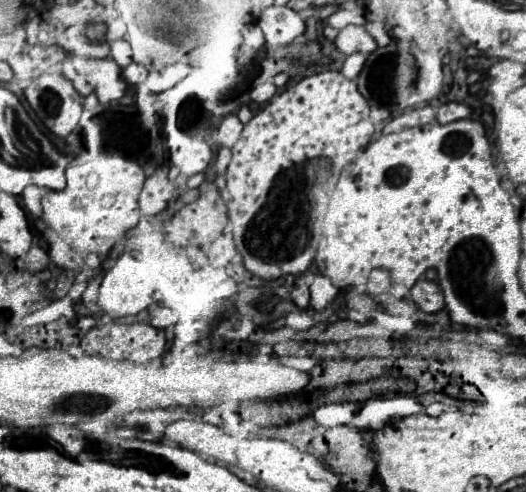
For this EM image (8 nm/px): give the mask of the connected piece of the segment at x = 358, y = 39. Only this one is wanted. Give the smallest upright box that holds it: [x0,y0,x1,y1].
[334,25,378,55]

